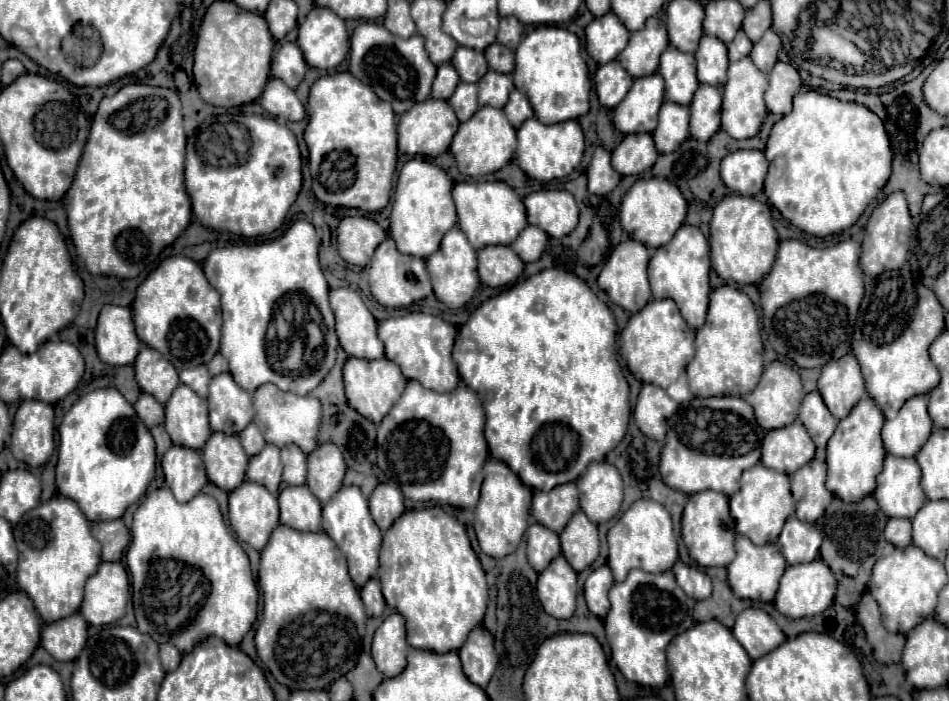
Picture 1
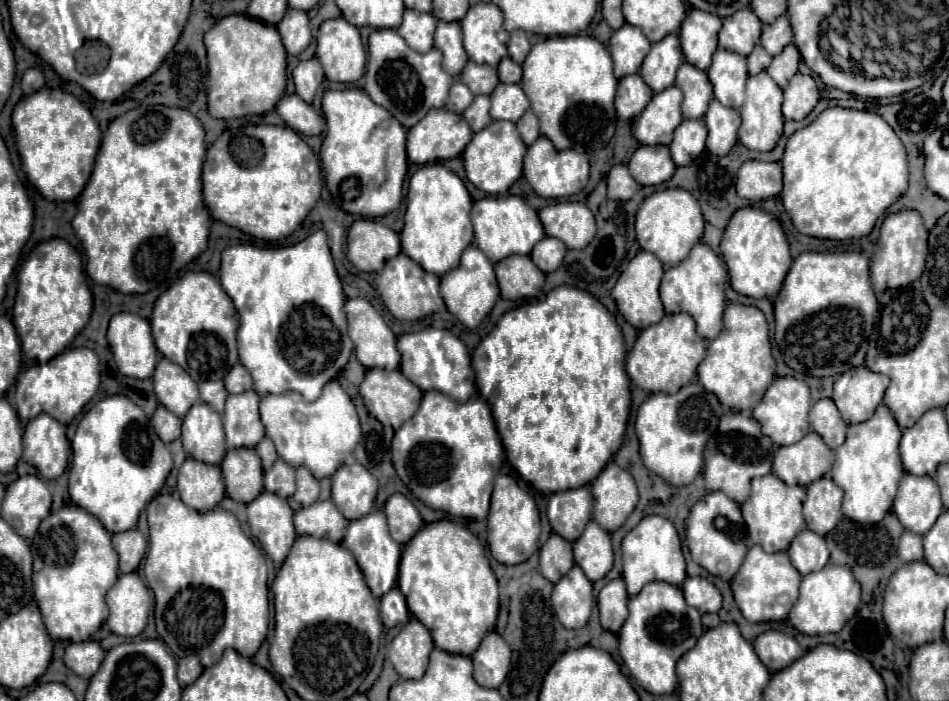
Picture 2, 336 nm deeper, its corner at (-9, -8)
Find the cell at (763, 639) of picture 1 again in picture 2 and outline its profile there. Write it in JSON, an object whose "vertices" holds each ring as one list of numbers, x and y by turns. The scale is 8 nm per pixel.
{"vertices":[[776,629,758,635,754,639,754,651,758,653,760,661,770,669,770,673,788,667,794,659,802,657,804,653,794,637,788,637,786,633]]}

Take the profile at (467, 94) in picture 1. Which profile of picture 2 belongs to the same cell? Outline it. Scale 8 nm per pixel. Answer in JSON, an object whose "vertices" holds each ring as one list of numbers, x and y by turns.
{"vertices":[[476,95,472,105,462,113,472,127,472,131,482,131,492,119,490,119,490,97,488,95]]}

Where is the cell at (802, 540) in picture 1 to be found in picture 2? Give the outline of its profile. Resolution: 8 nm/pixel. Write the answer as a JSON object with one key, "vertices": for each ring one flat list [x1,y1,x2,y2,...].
{"vertices":[[804,529,794,537,788,555,792,559,792,565,802,573,808,575,812,571,822,569,828,563,830,551,826,547,826,541,818,533,810,533,810,529]]}

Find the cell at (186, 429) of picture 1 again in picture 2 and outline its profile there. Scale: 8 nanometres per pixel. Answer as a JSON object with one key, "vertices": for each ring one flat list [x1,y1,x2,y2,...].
{"vertices":[[206,403,194,405,182,419,182,445,188,457,218,465,226,453,222,417]]}

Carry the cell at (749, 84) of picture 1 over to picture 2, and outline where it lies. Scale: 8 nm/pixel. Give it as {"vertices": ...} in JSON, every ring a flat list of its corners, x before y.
{"vertices":[[762,71,754,77,748,77,746,83,746,99,744,105,740,107,740,117,742,117,742,125,738,129,738,141,742,145,746,145,748,149,754,151,772,151,776,141,782,135,782,89,774,83,774,79]]}

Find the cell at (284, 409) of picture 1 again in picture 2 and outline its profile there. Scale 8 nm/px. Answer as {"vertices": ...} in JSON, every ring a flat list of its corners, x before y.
{"vertices":[[338,381,326,383,324,393,310,403,304,401,300,393,264,395,260,401,260,417,266,427,266,437,274,441,278,455,292,467,308,467,318,479,332,477,336,473,336,469,354,451,362,433,354,403]]}

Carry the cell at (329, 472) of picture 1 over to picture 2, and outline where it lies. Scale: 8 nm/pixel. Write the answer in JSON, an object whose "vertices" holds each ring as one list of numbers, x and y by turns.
{"vertices":[[360,463,342,465,332,475,332,501,348,521,364,517,374,509,376,491,376,477]]}

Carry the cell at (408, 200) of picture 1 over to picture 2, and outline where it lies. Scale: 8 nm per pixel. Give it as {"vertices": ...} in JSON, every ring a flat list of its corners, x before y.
{"vertices":[[442,163,426,165,410,177,404,226,400,233,401,251,418,261,424,271,444,275,458,265,462,251,472,243,474,231,470,221,472,197,464,181]]}

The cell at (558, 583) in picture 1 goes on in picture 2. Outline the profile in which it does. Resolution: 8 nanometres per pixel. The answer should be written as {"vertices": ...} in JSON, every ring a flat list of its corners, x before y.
{"vertices":[[574,565,574,569,554,585,552,609,566,629,580,629,588,623,592,603,592,583,586,579,582,569]]}

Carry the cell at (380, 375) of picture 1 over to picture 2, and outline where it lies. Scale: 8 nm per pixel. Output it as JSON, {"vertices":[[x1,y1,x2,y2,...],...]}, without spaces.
{"vertices":[[368,369,364,381,360,383,360,395,372,417,376,417,382,425,390,425,392,429,398,429,404,421,408,421,416,413,422,399,422,389,418,389,412,381,408,381,398,369,396,371]]}

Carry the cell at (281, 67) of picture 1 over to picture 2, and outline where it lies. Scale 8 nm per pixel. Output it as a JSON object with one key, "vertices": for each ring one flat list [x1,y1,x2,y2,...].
{"vertices":[[316,57,300,61,292,71,292,79,294,79,294,85,296,85,296,93,306,103,312,103,318,85,324,81,324,71,322,71,320,61]]}

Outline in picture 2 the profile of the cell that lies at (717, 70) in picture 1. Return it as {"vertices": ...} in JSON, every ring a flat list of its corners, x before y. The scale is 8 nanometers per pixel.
{"vertices":[[718,49,712,57,708,77,714,85,714,97,732,109,740,109,744,103,744,85,748,79,746,57]]}

